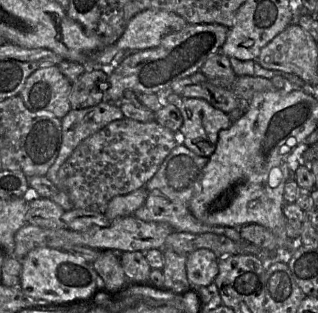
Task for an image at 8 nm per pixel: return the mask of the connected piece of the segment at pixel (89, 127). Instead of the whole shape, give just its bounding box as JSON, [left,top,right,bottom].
[46,101,125,211]

